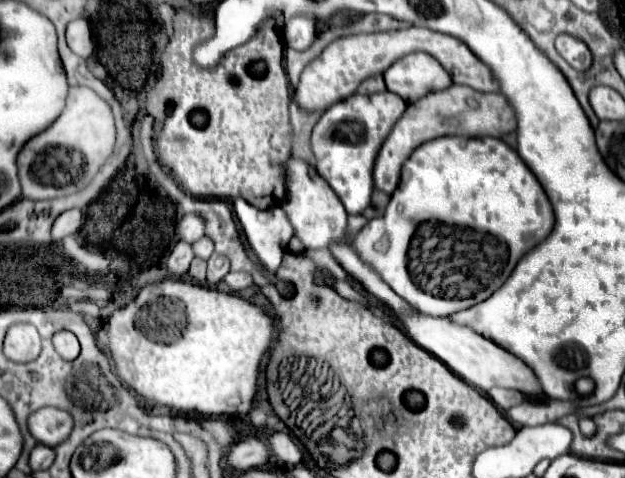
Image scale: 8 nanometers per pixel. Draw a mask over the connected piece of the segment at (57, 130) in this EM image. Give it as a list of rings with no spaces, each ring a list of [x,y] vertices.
[[[73,86],[69,90],[65,112],[41,134],[31,138],[17,158],[23,198],[51,200],[83,190],[115,146],[115,120],[111,106],[91,88]]]

